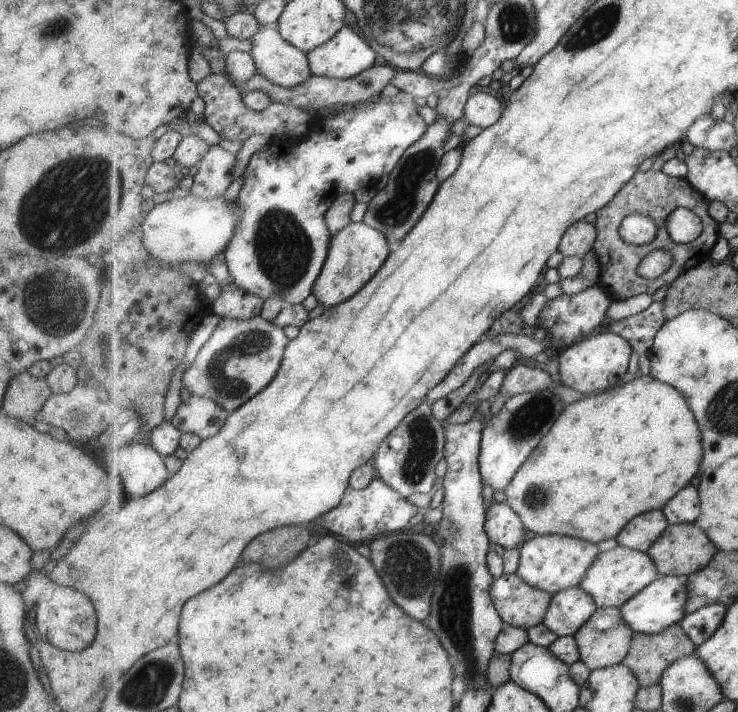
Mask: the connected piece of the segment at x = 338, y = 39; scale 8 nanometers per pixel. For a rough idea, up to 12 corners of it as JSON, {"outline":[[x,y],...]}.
{"outline":[[355,27],[307,53],[312,75],[349,79],[377,62]]}

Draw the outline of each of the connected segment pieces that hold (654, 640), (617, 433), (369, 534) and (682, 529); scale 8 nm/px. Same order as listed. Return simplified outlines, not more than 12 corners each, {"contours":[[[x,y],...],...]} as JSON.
{"contours":[[[681,623],[647,635],[635,633],[623,662],[641,687],[698,647]],[[651,374],[567,404],[504,491],[530,535],[616,540],[698,476]],[[377,477],[316,522],[352,543],[409,529],[420,508]],[[696,522],[649,548],[661,576],[689,577],[719,550]]]}

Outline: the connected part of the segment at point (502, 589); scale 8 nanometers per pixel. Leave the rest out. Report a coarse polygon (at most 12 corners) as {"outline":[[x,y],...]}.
{"outline":[[516,573],[491,594],[504,624],[527,630],[544,622],[552,594]]}

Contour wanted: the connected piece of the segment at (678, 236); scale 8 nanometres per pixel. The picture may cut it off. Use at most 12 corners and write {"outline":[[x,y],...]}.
{"outline":[[679,207],[667,218],[676,244],[697,240],[704,230],[693,211]]}

